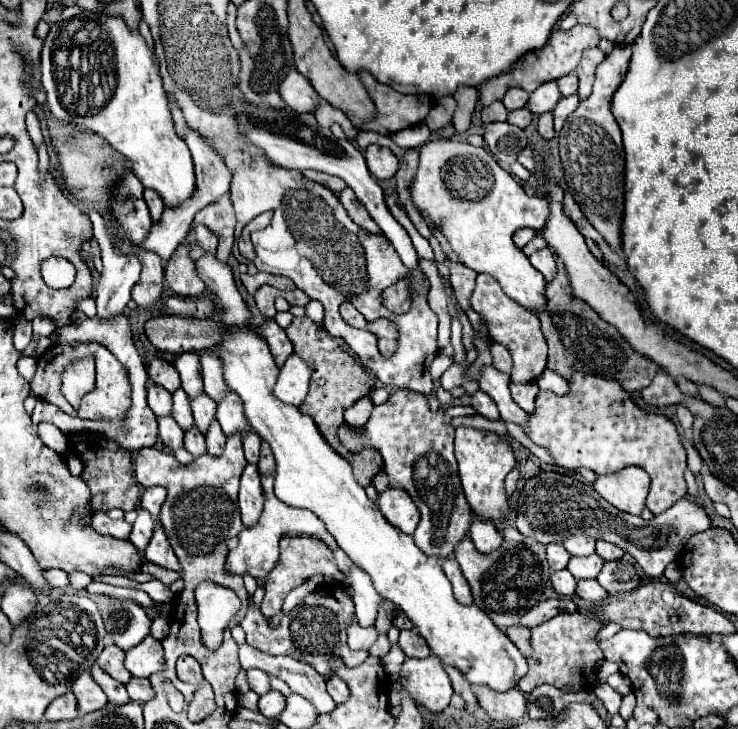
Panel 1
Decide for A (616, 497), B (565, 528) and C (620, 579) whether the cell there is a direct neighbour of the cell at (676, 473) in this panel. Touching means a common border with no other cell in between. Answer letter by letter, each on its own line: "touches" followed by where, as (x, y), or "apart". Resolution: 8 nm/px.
A: touches (638, 467)
B: touches (672, 504)
C: apart

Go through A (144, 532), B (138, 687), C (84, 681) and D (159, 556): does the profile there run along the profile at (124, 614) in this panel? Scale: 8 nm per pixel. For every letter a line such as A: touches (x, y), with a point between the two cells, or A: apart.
A: apart
B: apart
C: apart
D: apart

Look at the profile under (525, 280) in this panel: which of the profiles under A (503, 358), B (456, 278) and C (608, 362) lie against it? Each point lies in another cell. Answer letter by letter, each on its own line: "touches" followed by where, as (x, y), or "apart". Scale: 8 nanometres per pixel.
A: apart
B: touches (468, 266)
C: touches (544, 297)

